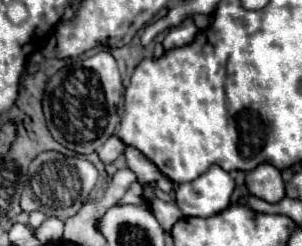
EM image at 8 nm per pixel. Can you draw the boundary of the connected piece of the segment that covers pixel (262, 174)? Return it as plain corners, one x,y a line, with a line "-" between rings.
267,163
247,173
245,185
251,195
273,205
285,197
285,185
283,185
281,173
273,165
267,165

